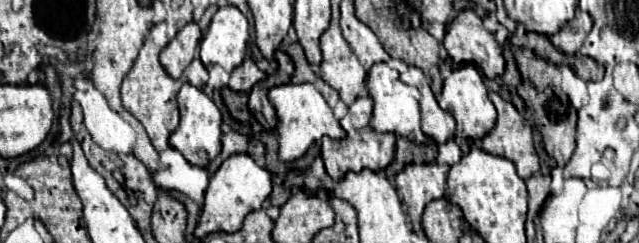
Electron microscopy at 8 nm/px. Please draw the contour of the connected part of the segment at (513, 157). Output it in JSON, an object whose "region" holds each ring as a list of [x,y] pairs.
{"region":[[[493,91],[489,93],[489,99],[497,109],[497,123],[485,135],[481,147],[491,155],[509,159],[515,163],[517,175],[521,179],[529,179],[539,171],[539,157],[533,147],[531,127],[509,101],[503,101]]]}

